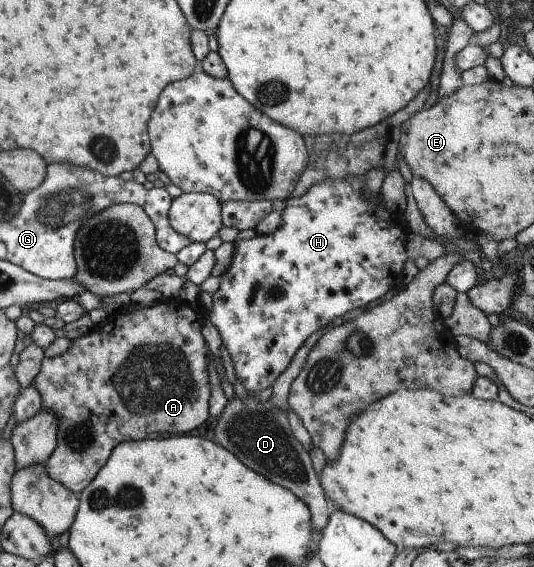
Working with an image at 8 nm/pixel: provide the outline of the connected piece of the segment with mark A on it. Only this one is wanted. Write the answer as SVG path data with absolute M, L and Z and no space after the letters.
M179 298L166 299L148 308L140 306L127 306L115 311L108 320L84 336L79 336L70 341L70 345L65 352L54 357L44 356L40 364L39 372L31 381L31 385L40 394L41 409L51 411L57 419L56 445L53 452L44 462L46 473L55 482L62 484L73 494L80 493L95 478L99 469L110 455L111 449L123 441L141 440L149 432L159 432L159 434L187 434L195 430L201 422L205 422L208 413L208 398L210 397L209 385L206 380L206 345L201 335L201 324L195 319L193 308Z

